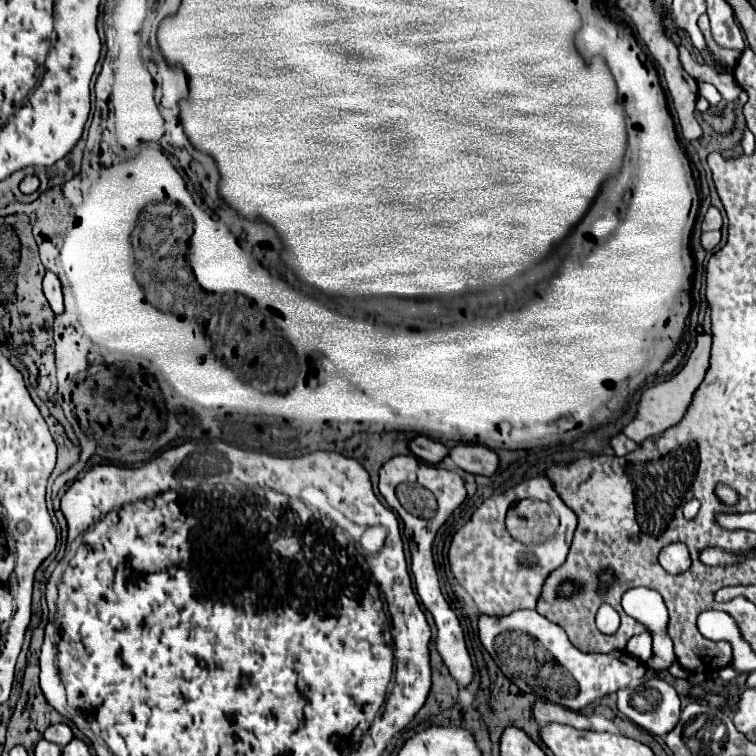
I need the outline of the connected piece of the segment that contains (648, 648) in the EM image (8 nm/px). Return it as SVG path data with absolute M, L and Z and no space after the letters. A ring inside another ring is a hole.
M642 633L640 637L634 637L630 639L628 647L626 647L628 653L632 653L632 657L640 659L642 663L648 663L648 659L652 657L652 643L648 641L648 635Z

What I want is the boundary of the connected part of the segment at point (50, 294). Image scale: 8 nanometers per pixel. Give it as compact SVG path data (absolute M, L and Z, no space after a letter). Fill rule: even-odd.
M46 271L44 295L46 295L46 299L48 299L48 303L50 303L54 313L62 313L64 311L64 307L62 307L62 283L52 271Z

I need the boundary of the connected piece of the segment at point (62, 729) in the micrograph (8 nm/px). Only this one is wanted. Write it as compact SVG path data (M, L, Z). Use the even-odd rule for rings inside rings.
M66 723L52 725L52 727L48 727L48 729L44 731L44 739L46 739L46 741L52 741L52 743L58 743L60 747L68 745L72 737L74 737L74 735L72 735L72 731L70 731L70 727L68 727Z

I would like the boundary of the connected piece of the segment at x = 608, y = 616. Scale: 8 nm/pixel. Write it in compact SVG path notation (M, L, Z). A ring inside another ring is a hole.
M602 603L600 605L600 613L598 613L598 625L600 625L602 633L612 633L612 629L608 631L608 623L616 623L618 625L618 613L608 603Z

